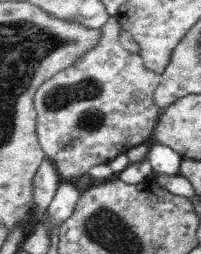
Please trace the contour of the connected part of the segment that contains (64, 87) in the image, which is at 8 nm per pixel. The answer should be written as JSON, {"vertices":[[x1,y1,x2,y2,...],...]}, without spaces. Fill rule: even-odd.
{"vertices":[[110,16,110,20,100,28,100,38,96,40,96,44,90,50,86,50,82,58,76,60,72,66,46,80,34,96,34,106,38,112,38,142,44,150,44,158,52,162,62,182,76,180,94,166,110,164,116,156,126,154,132,146,148,144,162,116,162,110,154,102,154,90,158,88,162,76,146,68,140,54,130,52,122,46,120,28,122,26,118,16]]}

